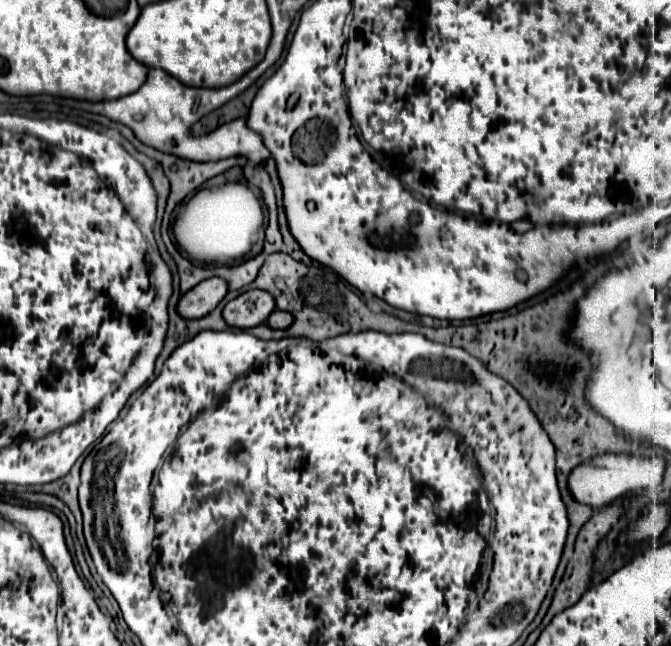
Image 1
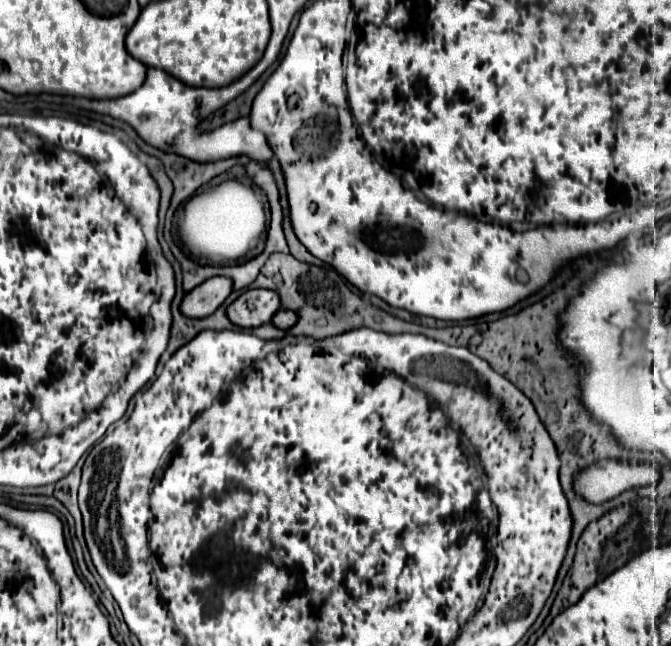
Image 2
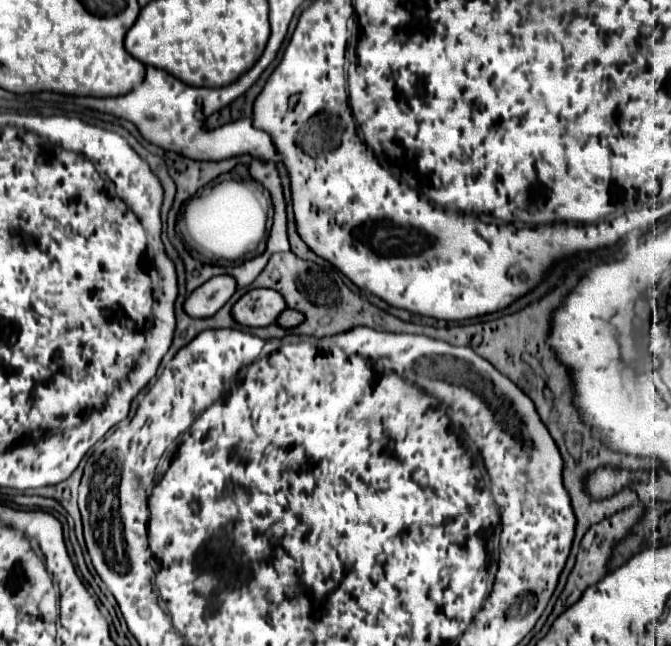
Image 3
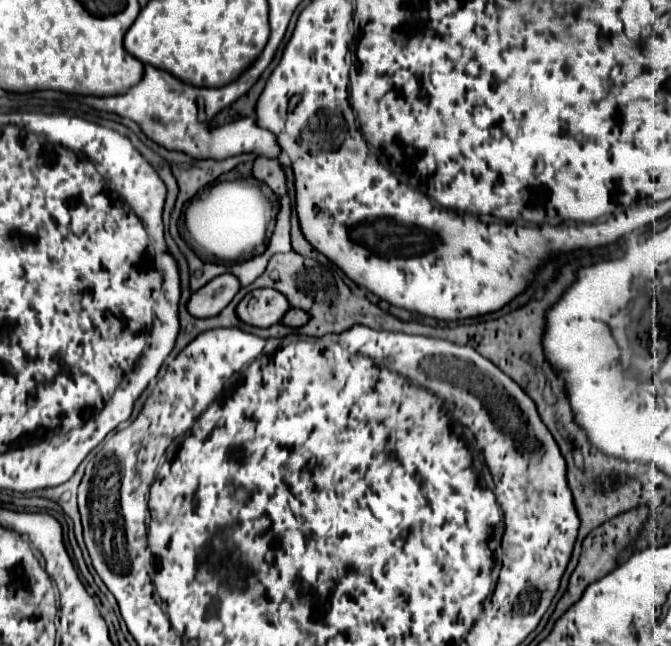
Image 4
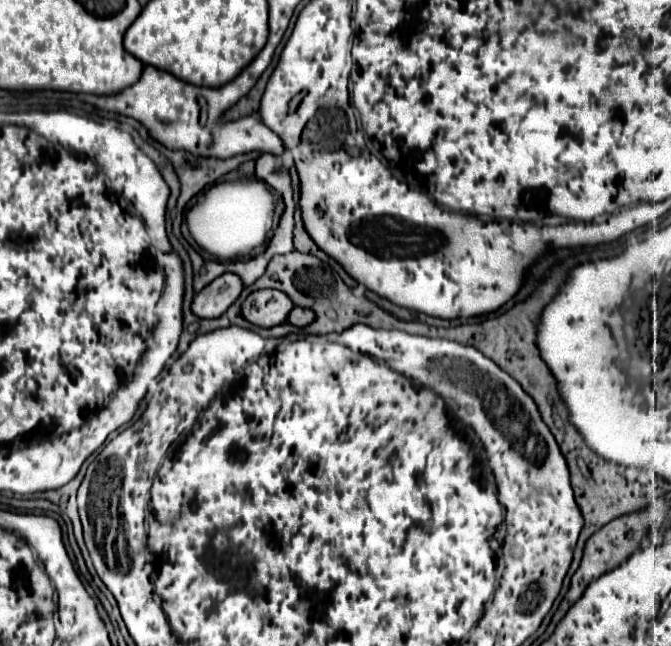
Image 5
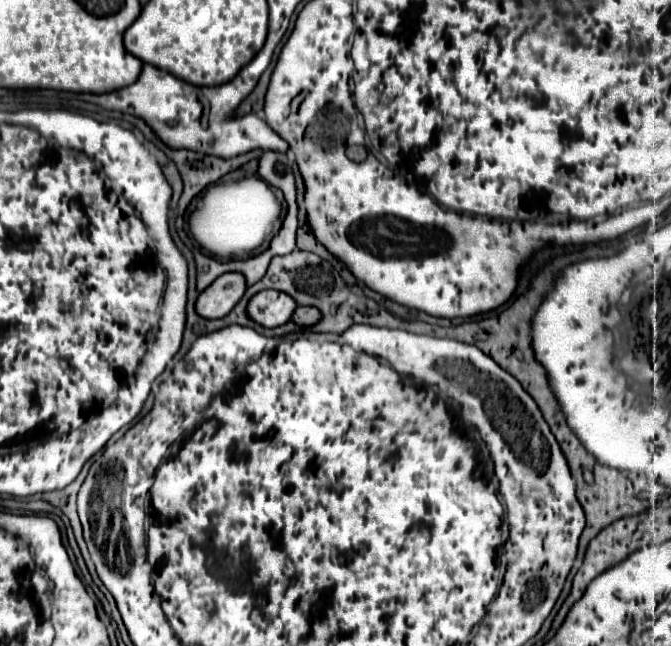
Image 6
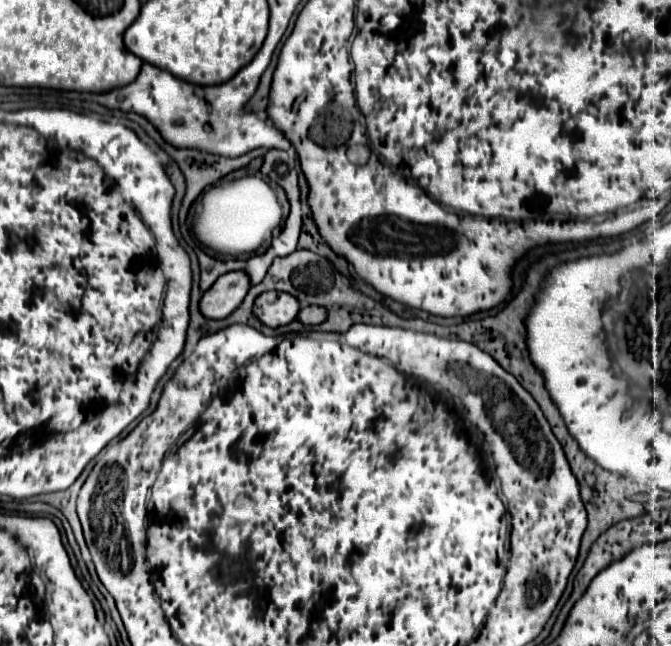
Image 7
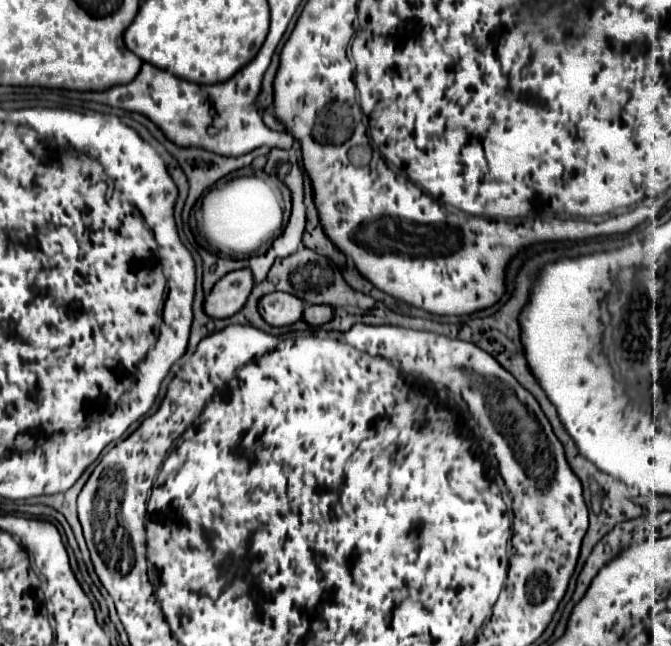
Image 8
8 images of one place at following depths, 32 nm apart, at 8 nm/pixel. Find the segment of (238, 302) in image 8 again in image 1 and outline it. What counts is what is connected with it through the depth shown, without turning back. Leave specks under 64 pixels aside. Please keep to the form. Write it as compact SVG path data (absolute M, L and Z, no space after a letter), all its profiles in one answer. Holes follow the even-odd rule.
M222 278L202 280L198 286L190 288L186 294L182 294L182 298L178 300L176 312L186 320L202 318L218 306L218 302L226 296L226 292L228 292L226 280L222 280Z

